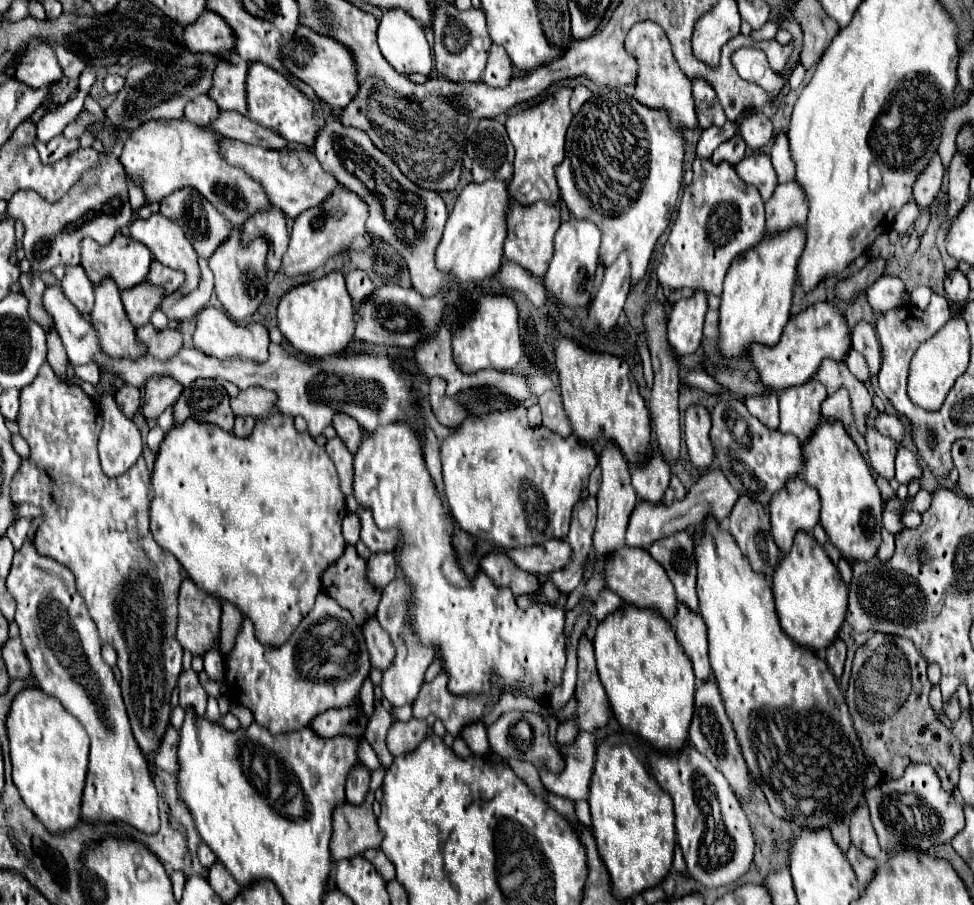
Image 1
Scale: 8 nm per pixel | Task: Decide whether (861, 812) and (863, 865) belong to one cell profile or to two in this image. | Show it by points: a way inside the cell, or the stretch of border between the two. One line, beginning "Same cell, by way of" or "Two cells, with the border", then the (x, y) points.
Two cells, with the border (852, 845), (859, 848), (865, 856), (880, 860)

